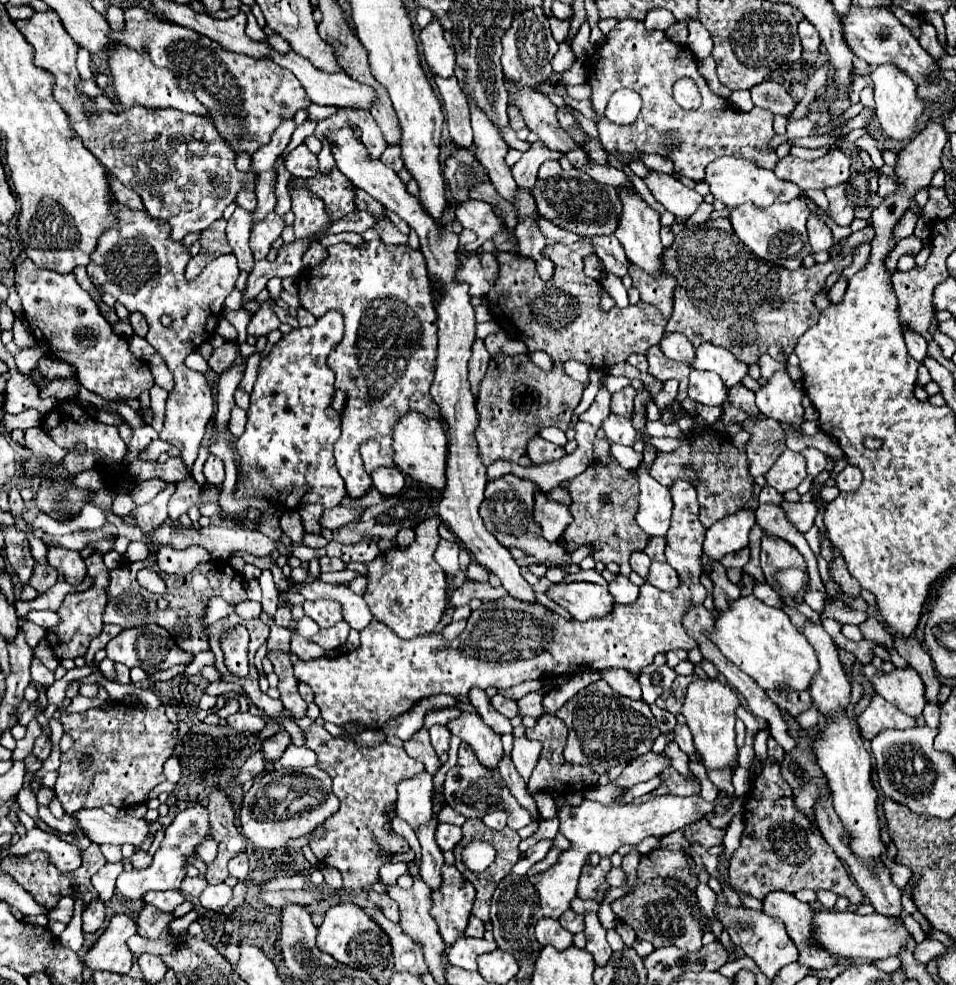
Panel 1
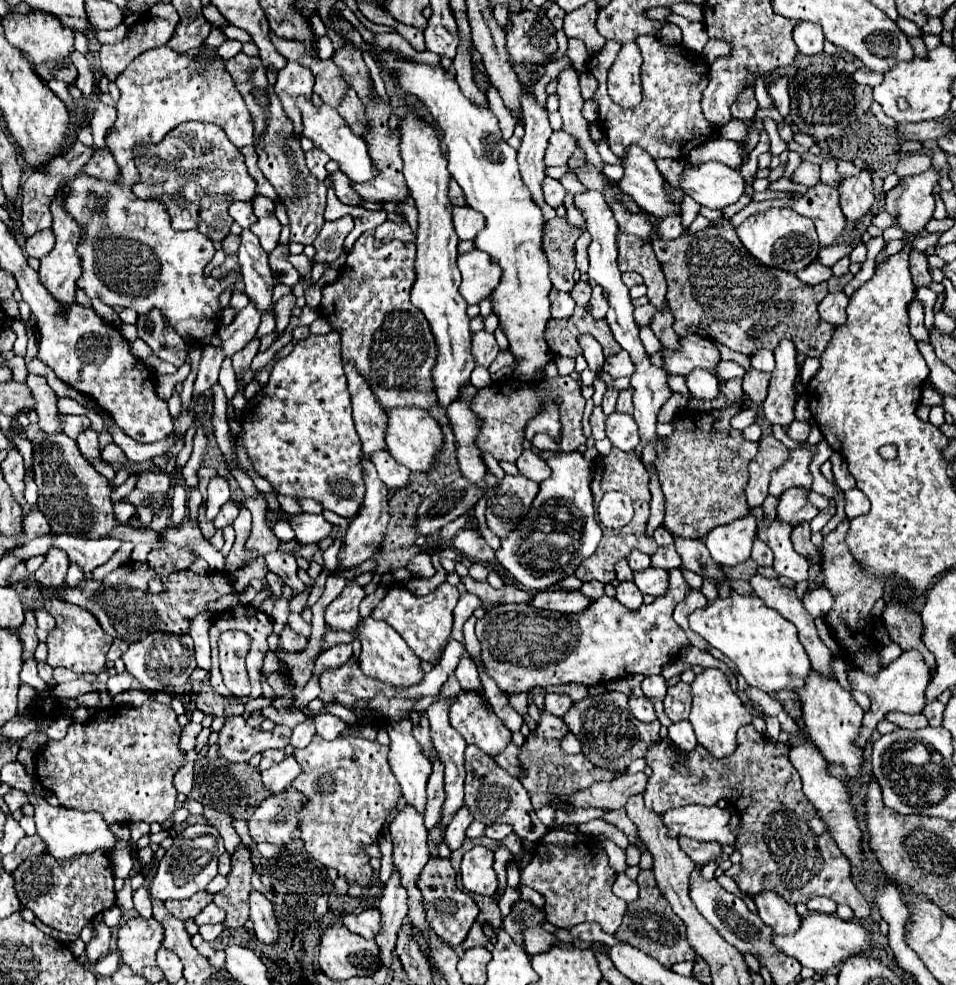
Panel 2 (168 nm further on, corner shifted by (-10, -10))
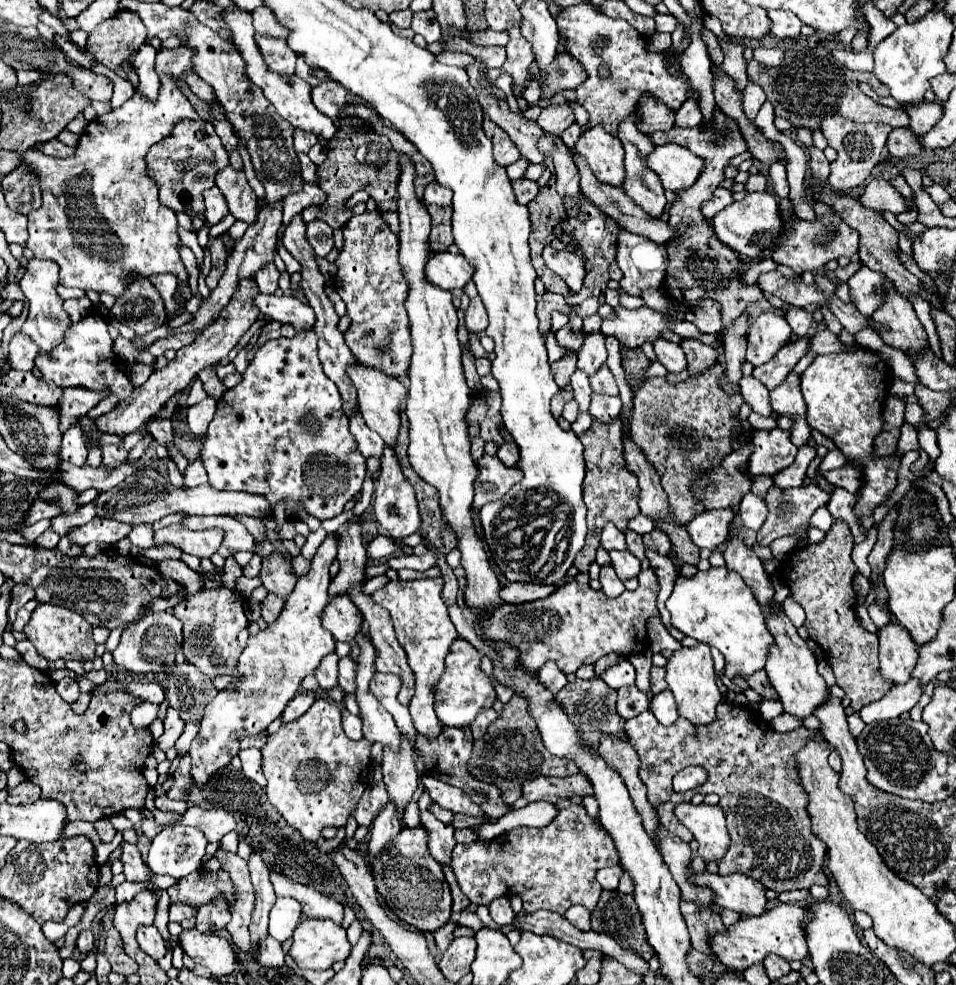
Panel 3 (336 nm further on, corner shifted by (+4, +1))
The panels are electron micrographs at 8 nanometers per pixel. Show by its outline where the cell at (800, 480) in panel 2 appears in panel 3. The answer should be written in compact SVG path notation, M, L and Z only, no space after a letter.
M770 429L770 431L754 431L754 453L750 457L750 473L752 475L776 475L784 467L788 467L798 447L790 441L790 431Z

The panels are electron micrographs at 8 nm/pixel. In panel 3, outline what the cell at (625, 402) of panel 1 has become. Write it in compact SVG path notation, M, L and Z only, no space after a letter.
M602 365L598 373L590 377L590 387L594 393L606 393L606 395L618 395L618 385L608 369L608 365Z

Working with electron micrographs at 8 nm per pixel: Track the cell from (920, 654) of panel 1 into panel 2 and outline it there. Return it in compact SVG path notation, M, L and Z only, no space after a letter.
M890 604L882 612L882 620L886 626L886 632L890 638L906 652L906 650L918 650L924 656L924 662L930 666L930 672L936 672L936 662L932 658L932 652L926 650L920 634L922 634L922 622L916 612L910 608Z

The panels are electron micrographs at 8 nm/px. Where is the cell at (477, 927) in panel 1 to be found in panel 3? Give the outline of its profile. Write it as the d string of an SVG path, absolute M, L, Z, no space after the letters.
M446 923L444 927L440 927L438 931L434 931L434 933L432 933L432 935L434 935L434 941L436 941L436 947L438 947L442 953L444 953L444 951L448 949L448 945L452 943L452 939L454 939L454 935L452 935L452 933L454 933L454 929L456 929L456 925L454 925L454 923L452 923L452 925L450 925L450 923Z

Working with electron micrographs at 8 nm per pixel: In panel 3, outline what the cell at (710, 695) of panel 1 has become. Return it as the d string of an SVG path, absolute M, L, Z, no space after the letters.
M698 643L694 647L682 647L672 653L672 657L666 663L666 683L670 691L674 693L678 715L686 717L694 725L708 725L716 717L716 705L722 701L718 683L716 683L716 671L710 647L706 643Z

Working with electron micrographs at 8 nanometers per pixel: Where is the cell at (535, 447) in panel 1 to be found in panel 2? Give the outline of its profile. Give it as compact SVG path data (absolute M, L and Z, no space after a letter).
M524 450L522 456L516 460L516 466L520 470L522 476L534 480L534 482L544 482L544 478L550 476L550 470L546 466L546 460L542 460L538 454L534 454L532 450Z

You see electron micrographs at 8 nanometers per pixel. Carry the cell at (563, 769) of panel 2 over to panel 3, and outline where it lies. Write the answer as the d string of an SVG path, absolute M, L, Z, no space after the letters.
M514 695L502 709L502 715L488 725L486 733L474 741L472 757L470 757L470 773L484 781L494 783L502 791L502 801L510 805L520 799L520 787L526 779L534 779L534 775L546 777L568 777L576 775L578 767L568 759L558 759L550 755L538 735L536 723L528 713L528 705L520 695Z

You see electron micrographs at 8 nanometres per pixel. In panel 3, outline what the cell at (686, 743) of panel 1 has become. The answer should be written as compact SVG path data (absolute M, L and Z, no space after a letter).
M664 689L662 693L654 695L650 701L650 711L654 713L654 717L662 723L662 725L672 725L678 719L676 713L676 703L674 703L674 695L670 695L670 689Z

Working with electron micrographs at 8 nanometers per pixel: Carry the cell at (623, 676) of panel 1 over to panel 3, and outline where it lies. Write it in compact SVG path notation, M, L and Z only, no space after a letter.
M636 685L630 687L620 687L618 689L618 703L616 703L616 711L620 717L624 719L632 719L636 715L640 715L642 711L648 709L648 697L646 693L642 693Z

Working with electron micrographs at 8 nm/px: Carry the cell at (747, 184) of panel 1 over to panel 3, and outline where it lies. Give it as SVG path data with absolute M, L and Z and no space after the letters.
M674 143L654 147L654 151L646 155L646 167L650 167L660 177L662 187L670 191L690 187L704 167L702 161L704 159L698 159L692 151Z

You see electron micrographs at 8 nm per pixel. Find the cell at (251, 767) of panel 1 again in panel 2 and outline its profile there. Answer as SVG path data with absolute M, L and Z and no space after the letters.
M264 750L260 770L268 770L270 766L274 766L274 764L278 764L282 760L284 760L284 750Z

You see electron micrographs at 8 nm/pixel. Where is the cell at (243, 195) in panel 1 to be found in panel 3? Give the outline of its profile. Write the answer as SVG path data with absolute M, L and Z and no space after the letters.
M210 187L204 191L204 203L206 203L204 217L210 225L216 225L228 213L226 199L224 199L224 195L220 195L218 187Z

